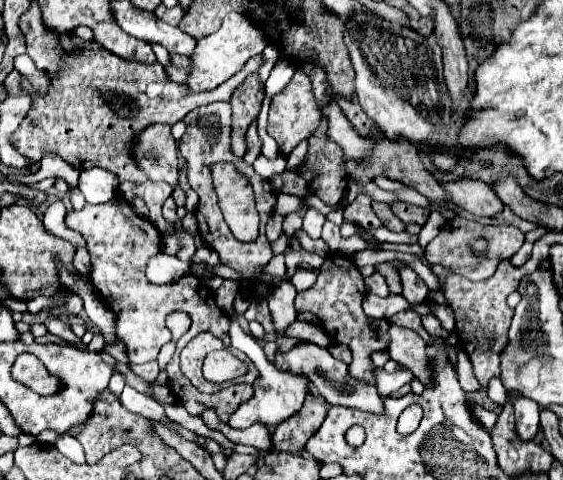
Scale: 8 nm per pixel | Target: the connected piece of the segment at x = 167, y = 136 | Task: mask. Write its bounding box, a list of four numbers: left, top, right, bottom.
[132,124,178,188]

